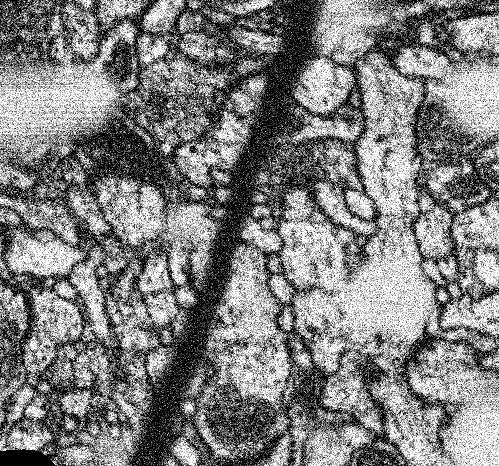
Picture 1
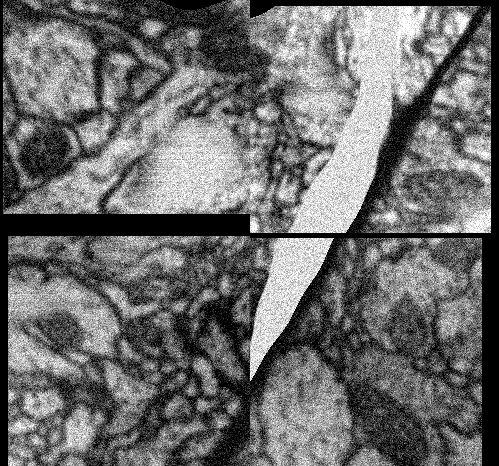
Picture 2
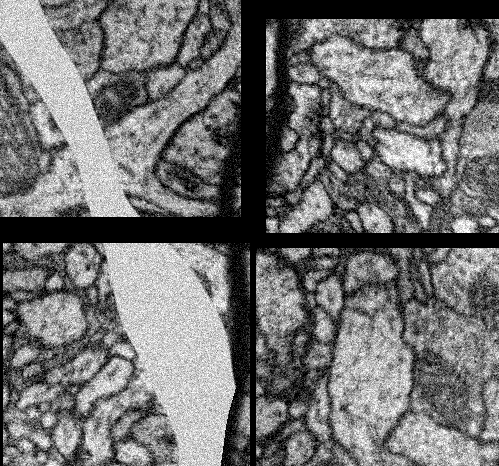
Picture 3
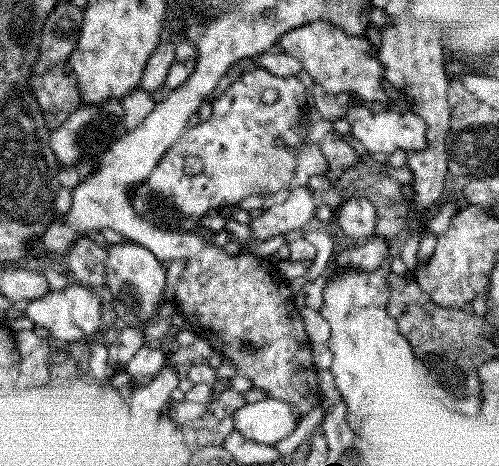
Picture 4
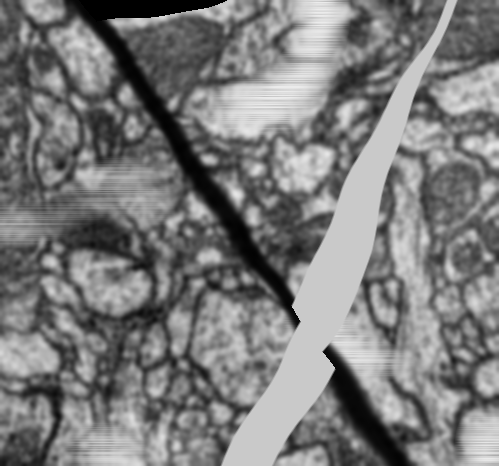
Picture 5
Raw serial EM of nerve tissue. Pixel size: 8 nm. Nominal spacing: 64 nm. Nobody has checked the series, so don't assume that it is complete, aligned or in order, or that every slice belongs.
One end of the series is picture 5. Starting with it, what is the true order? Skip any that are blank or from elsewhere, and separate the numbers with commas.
5, 1, 4, 3, 2

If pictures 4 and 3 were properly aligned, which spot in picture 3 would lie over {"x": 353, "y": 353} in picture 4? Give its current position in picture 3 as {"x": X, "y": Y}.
{"x": 355, "y": 357}

